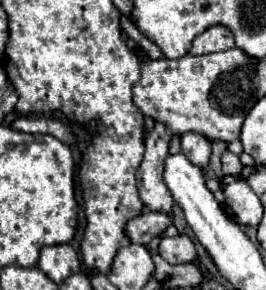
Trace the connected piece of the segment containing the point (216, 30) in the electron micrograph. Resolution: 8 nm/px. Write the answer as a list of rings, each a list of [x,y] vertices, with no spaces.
[[[210,26],[208,30],[204,30],[200,36],[194,38],[190,54],[212,54],[212,52],[220,52],[220,50],[228,50],[234,48],[234,36],[226,26]]]

